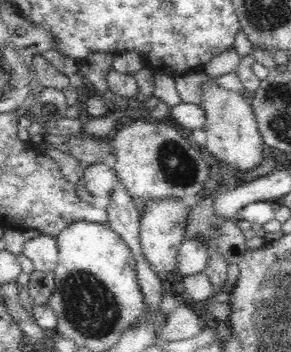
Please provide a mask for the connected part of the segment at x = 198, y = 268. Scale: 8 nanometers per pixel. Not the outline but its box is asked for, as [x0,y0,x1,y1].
[176,235,211,276]

